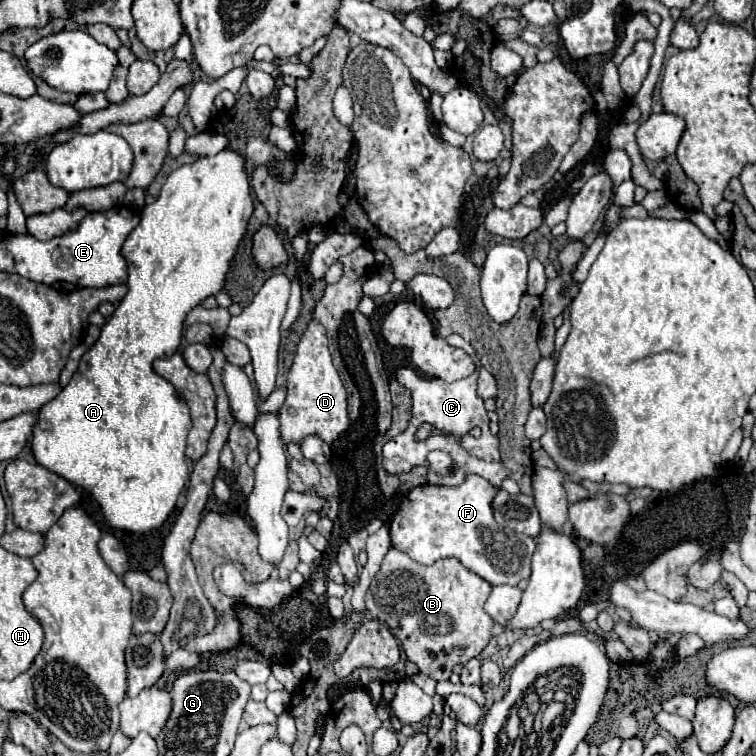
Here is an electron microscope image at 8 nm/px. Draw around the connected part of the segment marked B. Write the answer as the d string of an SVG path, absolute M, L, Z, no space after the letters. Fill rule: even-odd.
M392 548L368 588L366 610L390 628L400 640L406 658L414 662L422 674L442 682L450 678L456 664L466 664L488 644L494 620L486 614L484 602L490 590L492 586L484 578L456 558L442 558L424 566Z

